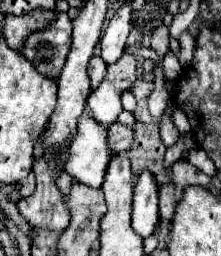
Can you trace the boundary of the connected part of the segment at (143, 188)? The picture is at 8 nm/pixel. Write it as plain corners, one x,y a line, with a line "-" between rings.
140,173
134,187
134,209
132,209
132,229
148,237
154,233
158,223
158,183
152,173

